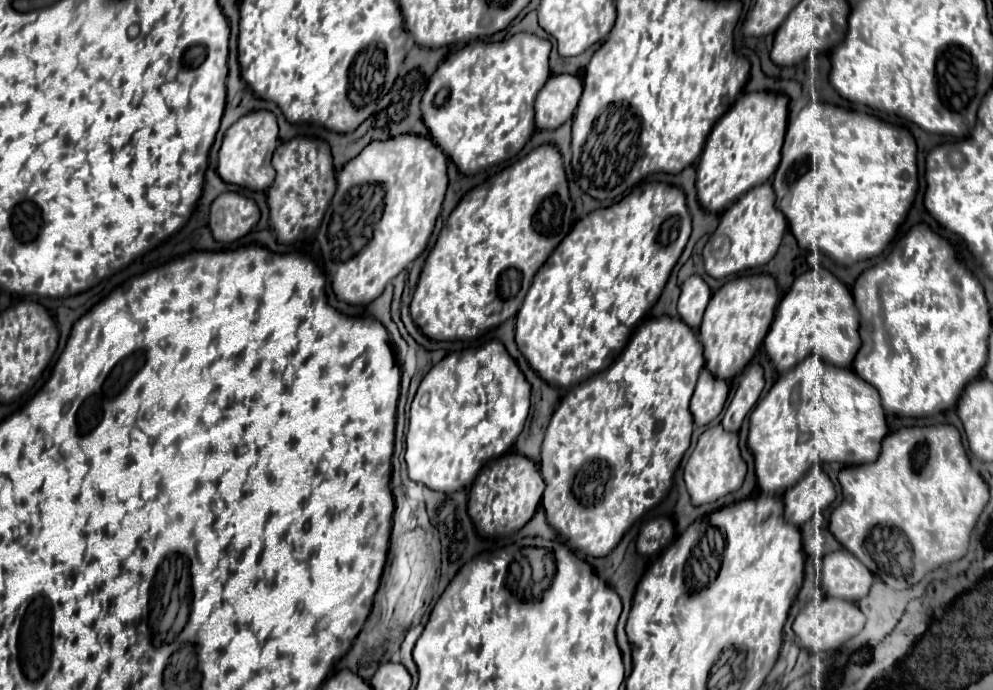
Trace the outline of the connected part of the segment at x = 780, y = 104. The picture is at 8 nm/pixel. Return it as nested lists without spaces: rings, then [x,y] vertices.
[[[743,92],[739,100],[733,104],[733,108],[717,120],[697,164],[697,196],[705,210],[721,214],[741,194],[745,194],[745,190],[761,182],[767,182],[773,176],[773,170],[777,168],[777,162],[781,160],[781,146],[783,146],[783,136],[785,136],[785,126],[787,126],[787,104],[789,100],[785,94]]]

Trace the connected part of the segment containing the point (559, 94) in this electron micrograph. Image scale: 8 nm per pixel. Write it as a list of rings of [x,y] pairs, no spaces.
[[[551,74],[535,98],[535,124],[551,130],[569,120],[583,94],[583,82],[573,74]]]

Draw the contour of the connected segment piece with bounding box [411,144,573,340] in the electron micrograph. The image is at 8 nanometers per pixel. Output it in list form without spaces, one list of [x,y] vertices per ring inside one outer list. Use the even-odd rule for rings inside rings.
[[[541,144],[535,150],[531,150],[523,160],[517,160],[515,164],[503,168],[499,174],[487,178],[483,184],[471,188],[461,202],[455,206],[455,210],[451,212],[451,216],[447,218],[431,254],[425,260],[425,266],[421,270],[417,288],[413,292],[413,300],[411,300],[411,318],[413,322],[423,330],[425,336],[433,338],[433,340],[471,340],[477,338],[479,334],[483,334],[489,328],[495,328],[499,324],[503,324],[507,318],[515,316],[515,312],[521,308],[521,302],[529,290],[529,284],[535,276],[535,272],[543,266],[543,262],[549,258],[549,254],[555,250],[555,246],[565,238],[565,234],[571,230],[571,222],[573,222],[573,202],[569,198],[569,188],[567,188],[567,176],[563,170],[563,158],[561,152],[555,148],[555,144]]]

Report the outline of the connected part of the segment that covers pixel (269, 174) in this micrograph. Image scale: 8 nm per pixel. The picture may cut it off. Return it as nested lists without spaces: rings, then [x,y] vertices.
[[[253,110],[241,116],[225,134],[221,150],[219,150],[219,166],[217,172],[227,184],[237,184],[249,190],[265,190],[271,186],[275,178],[275,170],[271,166],[271,156],[279,144],[279,128],[277,118],[271,110]]]

